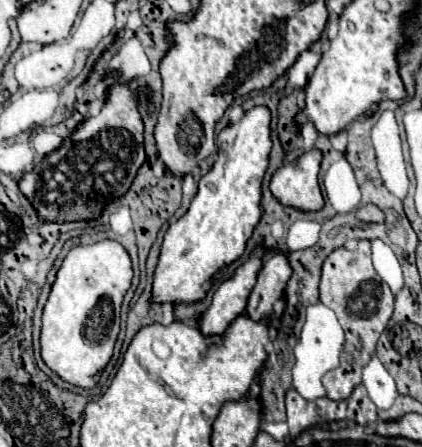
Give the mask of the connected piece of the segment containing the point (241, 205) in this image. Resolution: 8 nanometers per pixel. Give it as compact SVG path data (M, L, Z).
M267 106L251 108L237 124L229 124L219 132L213 168L199 180L199 190L187 212L165 234L155 268L153 302L203 300L211 282L221 278L227 266L245 252L245 244L263 214L261 186L271 148L271 110Z

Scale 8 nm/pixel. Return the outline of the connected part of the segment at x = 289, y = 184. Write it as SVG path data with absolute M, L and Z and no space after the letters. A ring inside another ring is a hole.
M313 148L301 154L295 162L285 164L271 178L271 192L275 198L299 210L321 210L323 196L319 188L319 166L323 160L323 152Z

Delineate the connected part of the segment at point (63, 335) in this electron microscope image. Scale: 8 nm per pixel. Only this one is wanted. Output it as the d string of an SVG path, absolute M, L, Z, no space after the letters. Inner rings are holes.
M99 240L89 246L75 244L65 256L61 268L57 270L57 280L51 288L49 300L43 308L43 328L41 328L41 356L45 364L65 382L81 388L93 388L99 382L99 376L113 354L113 346L119 334L119 310L123 296L131 286L131 280L133 266L129 252L115 240Z

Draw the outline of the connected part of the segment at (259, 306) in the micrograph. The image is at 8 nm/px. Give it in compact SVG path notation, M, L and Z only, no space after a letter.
M271 250L265 258L265 264L257 276L257 284L247 302L247 314L253 320L261 320L273 312L273 302L283 296L285 284L291 278L293 270L289 266L289 258L285 252Z

